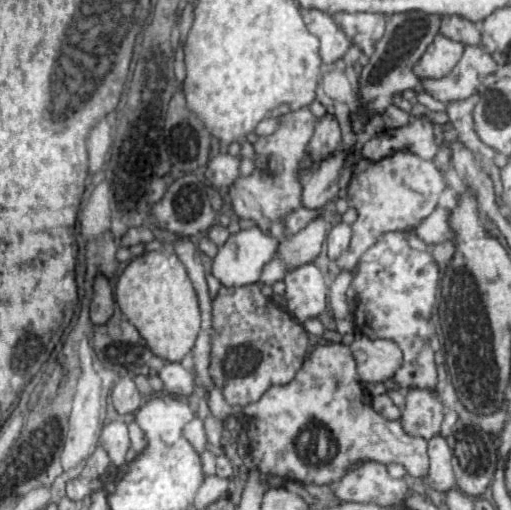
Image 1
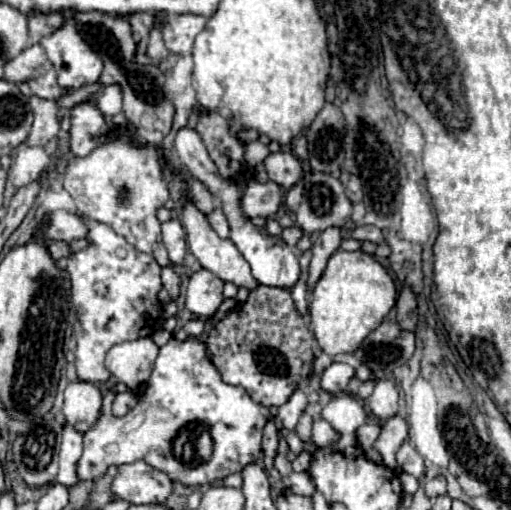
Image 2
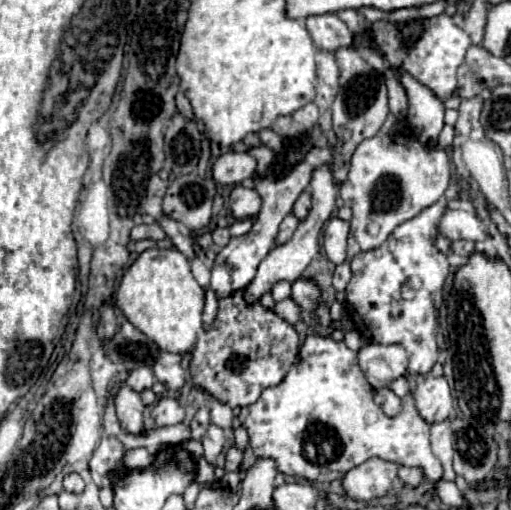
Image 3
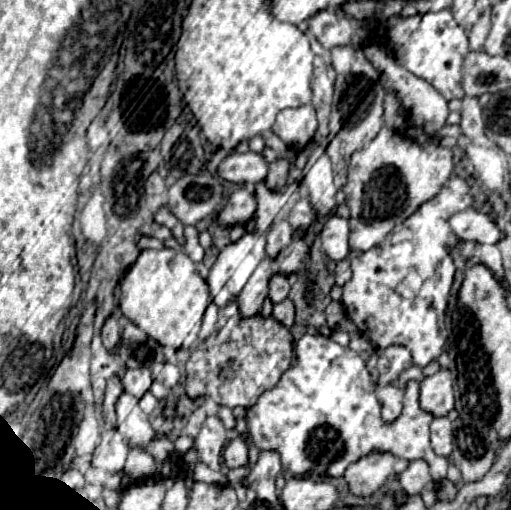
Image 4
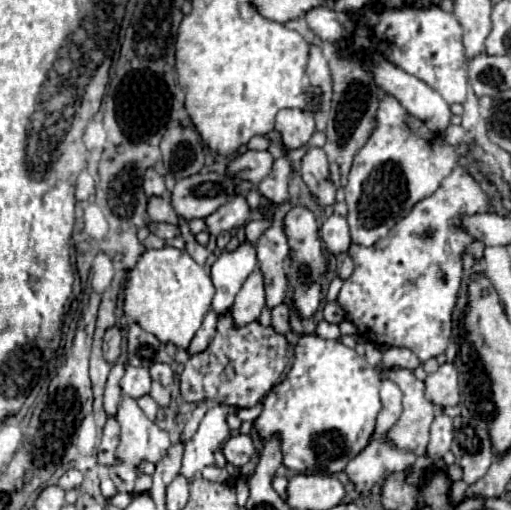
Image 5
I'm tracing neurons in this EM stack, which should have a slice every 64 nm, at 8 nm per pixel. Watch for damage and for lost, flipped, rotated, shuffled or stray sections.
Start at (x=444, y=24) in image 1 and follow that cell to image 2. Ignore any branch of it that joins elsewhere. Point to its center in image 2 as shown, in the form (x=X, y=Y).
(x=40, y=25)

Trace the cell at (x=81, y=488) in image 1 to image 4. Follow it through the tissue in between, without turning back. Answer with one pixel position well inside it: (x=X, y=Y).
(x=72, y=480)

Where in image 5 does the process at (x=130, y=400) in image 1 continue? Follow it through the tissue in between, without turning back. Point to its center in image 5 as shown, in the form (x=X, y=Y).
(x=141, y=441)

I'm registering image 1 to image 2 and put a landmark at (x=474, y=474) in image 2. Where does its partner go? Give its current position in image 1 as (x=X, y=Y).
(x=36, y=474)

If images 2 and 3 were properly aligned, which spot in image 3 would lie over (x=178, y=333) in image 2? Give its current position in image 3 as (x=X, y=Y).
(x=332, y=333)

